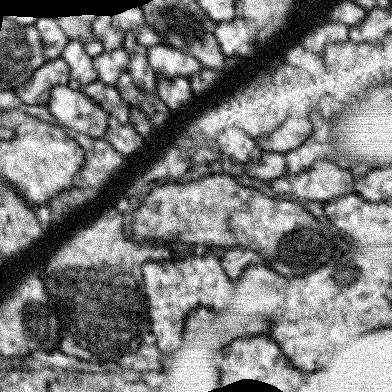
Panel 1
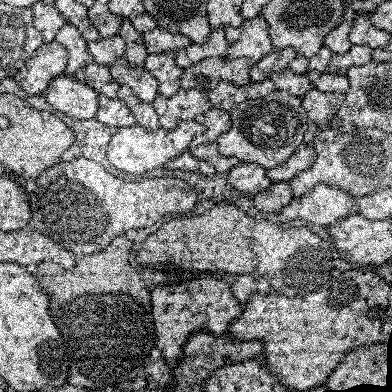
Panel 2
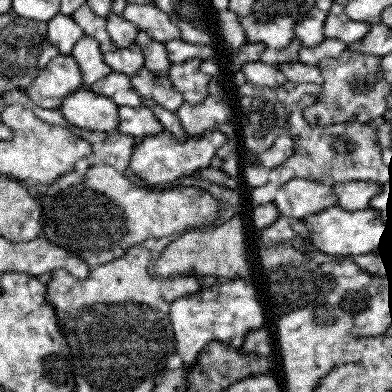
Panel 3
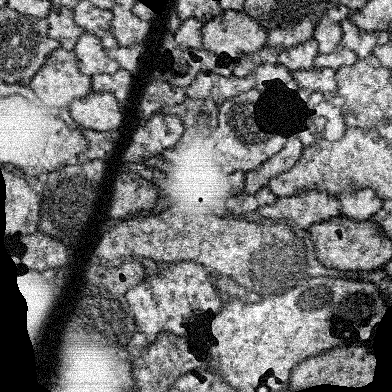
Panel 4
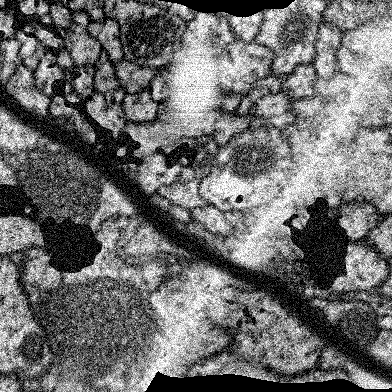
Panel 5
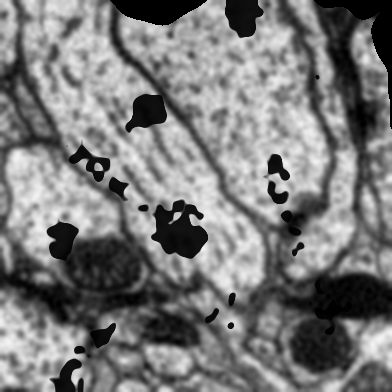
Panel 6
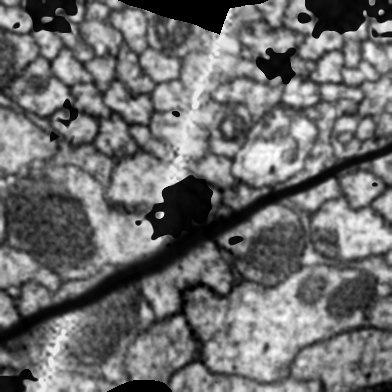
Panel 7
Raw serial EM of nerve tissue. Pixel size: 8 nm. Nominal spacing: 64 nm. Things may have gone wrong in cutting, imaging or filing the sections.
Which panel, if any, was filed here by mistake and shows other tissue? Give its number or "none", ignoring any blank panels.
6

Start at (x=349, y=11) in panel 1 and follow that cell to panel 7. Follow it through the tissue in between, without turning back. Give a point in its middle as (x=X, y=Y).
(x=386, y=59)

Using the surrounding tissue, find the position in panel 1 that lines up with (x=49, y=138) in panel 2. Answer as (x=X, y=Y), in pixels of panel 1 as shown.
(x=51, y=153)

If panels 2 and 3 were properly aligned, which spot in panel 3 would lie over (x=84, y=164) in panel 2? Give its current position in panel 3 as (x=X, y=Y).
(x=105, y=174)

